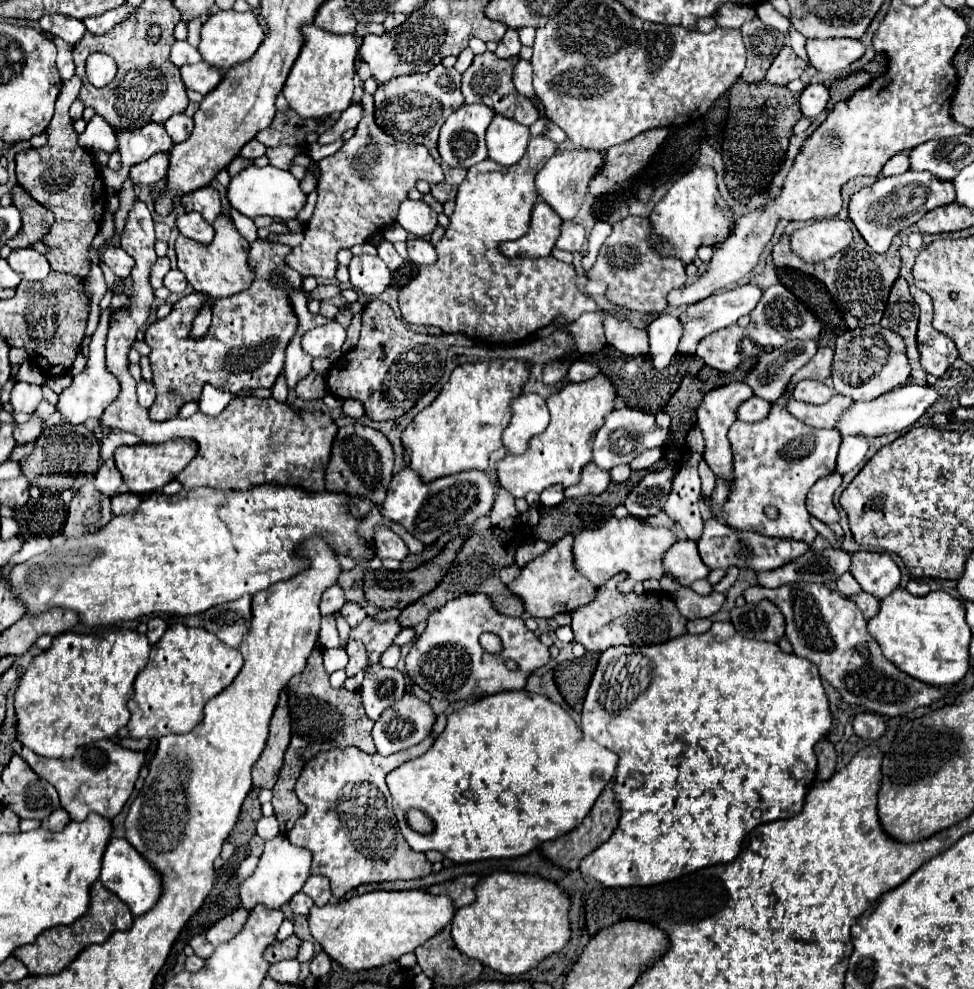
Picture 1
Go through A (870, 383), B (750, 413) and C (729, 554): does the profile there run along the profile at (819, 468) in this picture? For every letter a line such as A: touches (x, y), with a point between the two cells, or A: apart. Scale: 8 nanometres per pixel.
A: apart
B: touches (755, 421)
C: touches (759, 533)

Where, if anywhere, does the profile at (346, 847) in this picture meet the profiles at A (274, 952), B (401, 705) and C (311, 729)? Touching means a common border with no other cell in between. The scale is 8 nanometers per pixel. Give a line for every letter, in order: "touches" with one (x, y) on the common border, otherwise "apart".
A: apart
B: touches (404, 749)
C: touches (311, 759)

